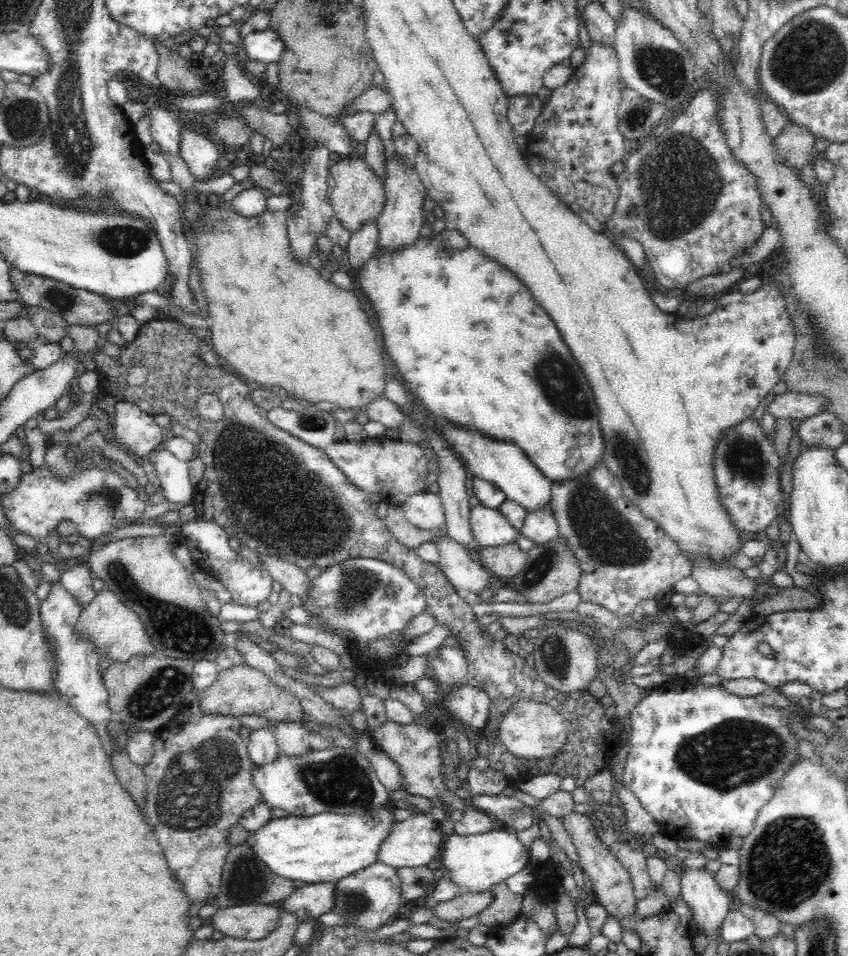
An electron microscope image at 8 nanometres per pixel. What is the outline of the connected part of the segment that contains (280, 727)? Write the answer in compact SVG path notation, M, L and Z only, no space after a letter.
M282 721L272 731L279 749L286 756L304 756L332 746L324 736L306 731L300 722Z

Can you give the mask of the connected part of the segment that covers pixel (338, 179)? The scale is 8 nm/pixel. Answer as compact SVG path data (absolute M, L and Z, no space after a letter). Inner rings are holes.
M362 157L344 159L331 166L327 182L327 193L334 207L335 217L350 235L359 231L368 221L376 224L387 203L386 191L383 181L375 176Z

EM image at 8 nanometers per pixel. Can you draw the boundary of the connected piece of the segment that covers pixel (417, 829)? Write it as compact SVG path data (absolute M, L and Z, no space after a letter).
M429 814L412 815L402 822L395 822L388 834L384 836L382 844L376 852L377 860L395 868L427 866L429 862L438 858L441 850L443 833L440 832L439 824Z

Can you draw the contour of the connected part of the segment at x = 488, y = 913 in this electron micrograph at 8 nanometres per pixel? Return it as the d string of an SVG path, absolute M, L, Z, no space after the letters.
M505 882L496 884L490 891L494 895L494 900L479 913L480 924L490 928L496 925L510 924L522 916L523 894L511 893Z

